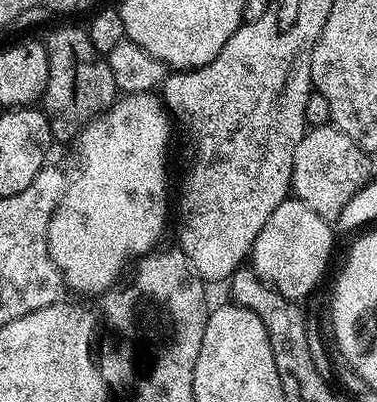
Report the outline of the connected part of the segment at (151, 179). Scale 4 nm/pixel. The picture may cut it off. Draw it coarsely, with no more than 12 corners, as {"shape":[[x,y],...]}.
{"shape":[[123,94],[82,128],[50,256],[101,296],[161,244],[172,120]]}

